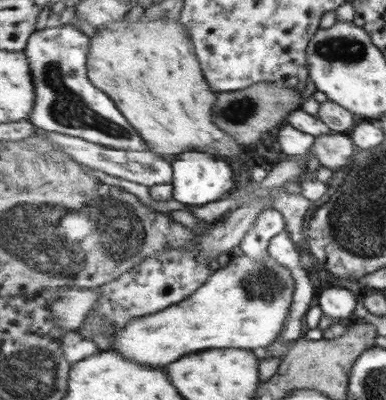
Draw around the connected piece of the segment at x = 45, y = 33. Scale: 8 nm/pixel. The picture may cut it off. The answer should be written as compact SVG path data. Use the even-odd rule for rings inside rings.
M74 21L53 28L40 27L31 35L24 51L31 59L37 98L28 121L36 128L81 137L112 149L151 151L140 133L120 113L116 103L92 83L88 67L90 48L91 37L78 30Z

